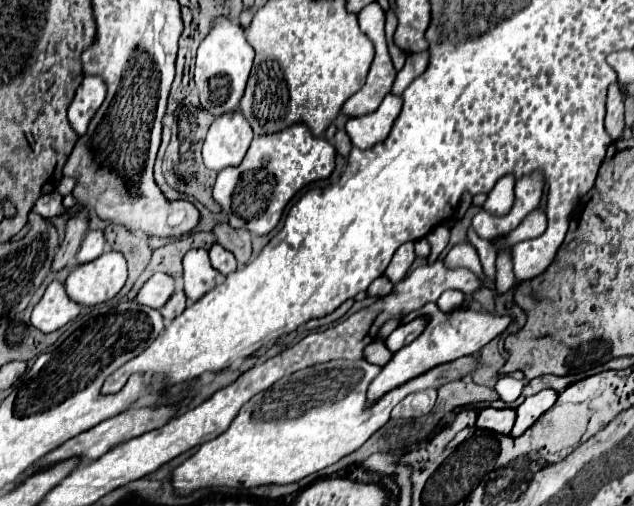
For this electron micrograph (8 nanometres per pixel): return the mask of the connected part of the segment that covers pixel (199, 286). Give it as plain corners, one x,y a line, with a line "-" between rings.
191,249
183,257
183,291
187,295
187,303
199,301
207,291
217,285
219,273
213,269
209,261
209,253
205,249

